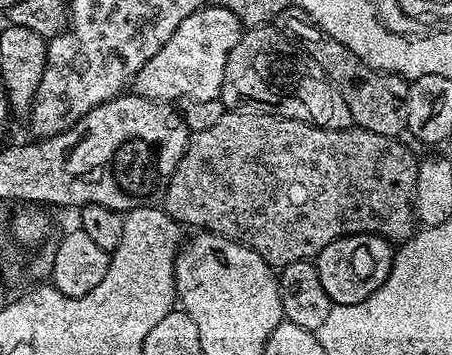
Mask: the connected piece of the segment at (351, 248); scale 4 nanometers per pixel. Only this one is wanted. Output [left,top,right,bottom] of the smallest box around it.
[316,235,395,305]

